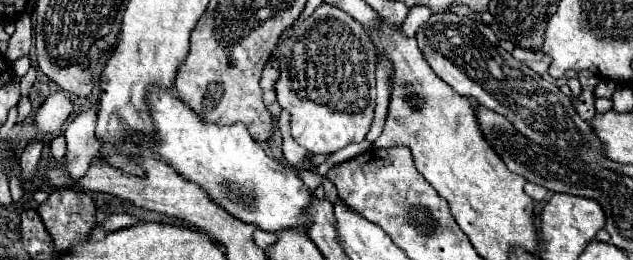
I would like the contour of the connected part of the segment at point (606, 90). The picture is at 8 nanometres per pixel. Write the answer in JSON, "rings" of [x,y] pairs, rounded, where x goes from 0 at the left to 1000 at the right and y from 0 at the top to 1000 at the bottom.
{"rings":[[[949,304],[946,323],[940,338],[940,373],[956,373],[956,377],[965,377],[968,358],[973,346],[975,327],[970,315],[954,315],[954,312],[964,312],[957,304]]]}

